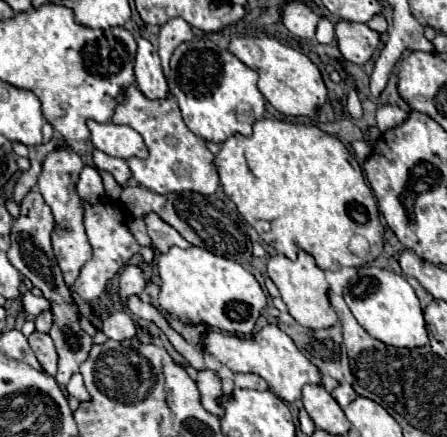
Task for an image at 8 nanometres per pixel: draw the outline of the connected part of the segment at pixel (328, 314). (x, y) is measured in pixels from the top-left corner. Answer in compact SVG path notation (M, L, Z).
M282 254L272 256L268 262L268 276L278 286L282 300L288 306L288 312L304 328L320 330L320 328L330 328L338 322L338 316L328 302L328 294L326 294L328 282L324 278L324 272L312 262L312 258L308 258L308 254L298 254L296 260L288 260Z

